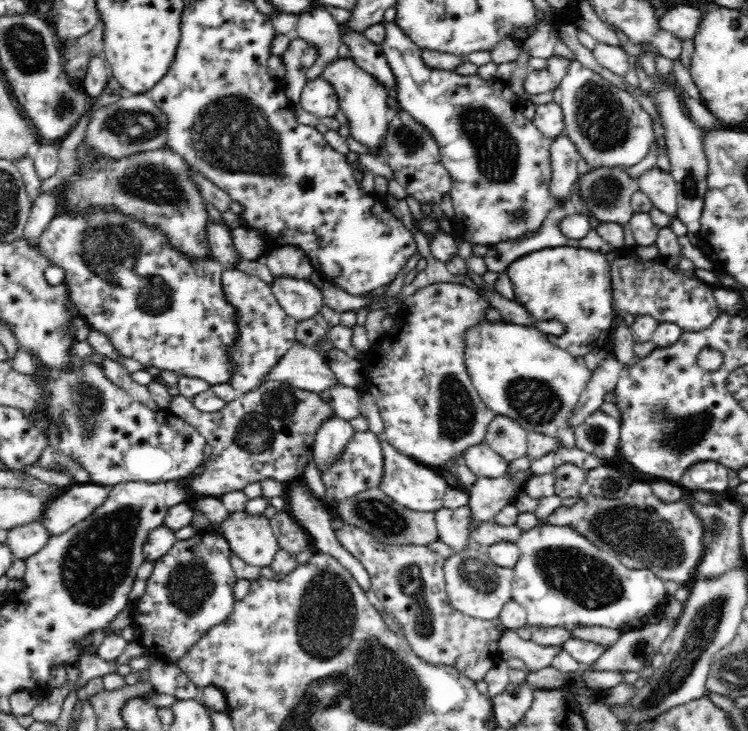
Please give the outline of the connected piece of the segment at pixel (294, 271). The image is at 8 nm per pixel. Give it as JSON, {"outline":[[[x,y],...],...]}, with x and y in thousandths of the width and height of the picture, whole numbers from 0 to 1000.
{"outline":[[[377,335],[354,347],[356,361],[366,378],[385,376],[398,380],[414,379],[420,363],[398,337]]]}

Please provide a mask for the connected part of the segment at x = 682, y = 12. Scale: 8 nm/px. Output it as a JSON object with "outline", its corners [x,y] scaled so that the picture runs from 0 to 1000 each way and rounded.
{"outline":[[[906,7],[898,10],[881,27],[881,37],[902,49],[909,57],[920,57],[929,51],[933,31],[939,27],[934,11],[925,7]]]}

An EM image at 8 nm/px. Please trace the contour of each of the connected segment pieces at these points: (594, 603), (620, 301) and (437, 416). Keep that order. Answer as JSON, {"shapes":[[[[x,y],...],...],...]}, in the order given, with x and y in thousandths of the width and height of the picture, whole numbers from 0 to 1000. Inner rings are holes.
{"shapes":[[[[722,713],[714,722],[698,726],[689,741],[695,751],[695,763],[687,782],[684,817],[698,826],[705,837],[705,851],[714,856],[751,858],[807,856],[837,865],[864,848],[864,841],[890,828],[893,813],[888,795],[869,780],[842,777],[833,773],[818,756],[799,750],[783,732],[765,718],[746,720]]],[[[826,349],[817,358],[814,390],[818,394],[818,428],[824,435],[834,438],[844,430],[846,434],[869,432],[881,443],[901,440],[916,454],[940,454],[955,445],[965,427],[955,405],[955,391],[936,384],[928,378],[910,375],[908,369],[896,369],[888,364],[884,354],[861,356],[853,349],[834,353]]],[[[586,386],[567,391],[567,394],[556,397],[551,404],[543,404],[543,412],[537,421],[537,427],[527,434],[528,450],[516,456],[515,461],[505,469],[499,469],[491,480],[487,492],[484,492],[487,528],[496,538],[512,575],[513,584],[516,584],[512,594],[515,602],[519,602],[529,616],[537,617],[537,620],[557,633],[563,633],[580,643],[598,642],[607,632],[618,629],[618,624],[623,621],[623,616],[647,606],[652,583],[660,575],[660,569],[664,568],[650,555],[650,551],[647,551],[644,543],[639,539],[639,532],[634,529],[626,501],[623,499],[624,458],[630,450],[642,447],[646,442],[651,440],[652,425],[659,419],[656,419],[656,412],[655,408],[651,408],[651,402],[646,402],[644,397],[635,397],[634,391],[623,391],[623,386]]]]}

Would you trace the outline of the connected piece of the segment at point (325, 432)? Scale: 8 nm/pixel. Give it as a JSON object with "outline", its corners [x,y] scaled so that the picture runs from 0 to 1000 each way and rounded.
{"outline":[[[441,572],[430,577],[432,583],[421,595],[418,611],[418,632],[425,648],[436,648],[463,618],[463,613],[472,602],[475,590],[467,576],[457,572]]]}

